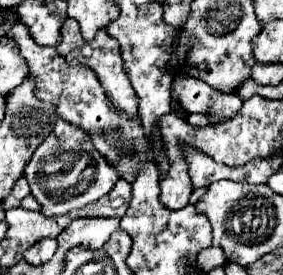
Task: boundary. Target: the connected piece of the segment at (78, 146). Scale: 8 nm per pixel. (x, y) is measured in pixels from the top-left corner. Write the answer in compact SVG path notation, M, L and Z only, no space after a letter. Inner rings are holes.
M62 118L56 122L52 134L48 134L46 140L38 146L24 174L30 184L32 196L40 204L40 212L44 216L58 216L74 208L82 208L98 200L100 196L106 196L118 180L116 168L108 164L106 158L100 156L98 150L94 150L90 136L82 128L70 122L64 122ZM56 162L70 162L72 168L62 172L58 170Z

